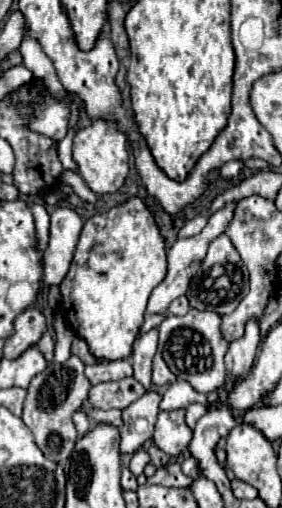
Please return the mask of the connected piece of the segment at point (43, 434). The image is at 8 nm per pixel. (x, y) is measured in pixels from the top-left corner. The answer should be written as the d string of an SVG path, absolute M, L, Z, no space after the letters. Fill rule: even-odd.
M70 356L64 364L48 364L44 372L34 376L28 386L28 396L24 400L24 424L32 430L36 446L48 460L64 462L74 450L78 440L78 432L72 422L72 414L82 406L86 394L90 390L90 382L84 376L84 364L78 356Z

